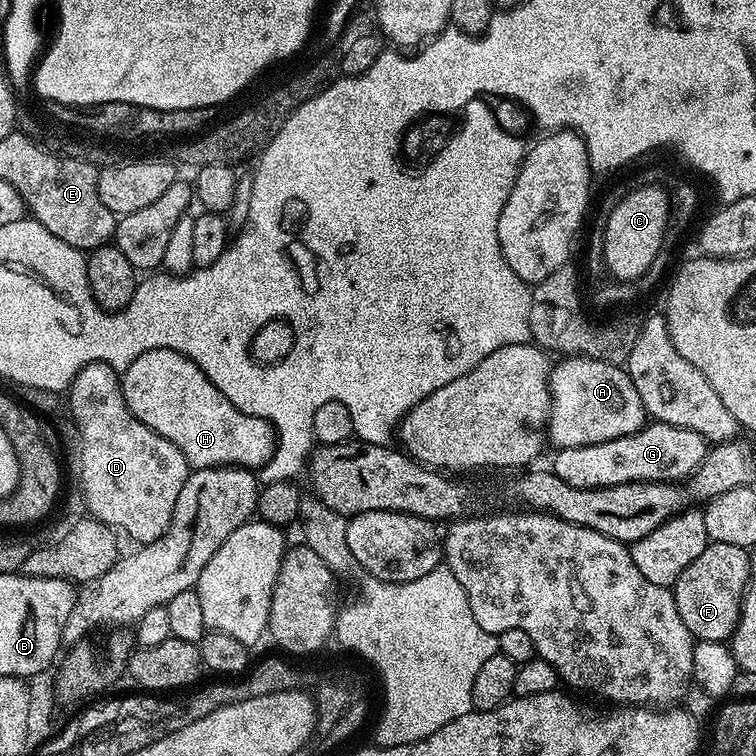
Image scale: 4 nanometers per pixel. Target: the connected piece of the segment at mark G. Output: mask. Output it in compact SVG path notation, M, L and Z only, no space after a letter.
M648 422L629 436L614 438L600 445L559 449L555 453L556 461L550 464L550 468L558 478L579 488L605 488L608 485L629 484L635 480L680 482L696 471L709 447L702 434L694 434L694 430Z

